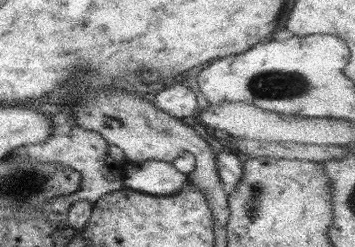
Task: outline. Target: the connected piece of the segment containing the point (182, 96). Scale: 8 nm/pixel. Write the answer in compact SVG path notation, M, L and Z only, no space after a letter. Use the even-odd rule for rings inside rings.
M176 85L163 88L156 93L152 104L154 108L166 112L168 116L189 121L195 114L198 100L196 101L196 95L190 88Z

